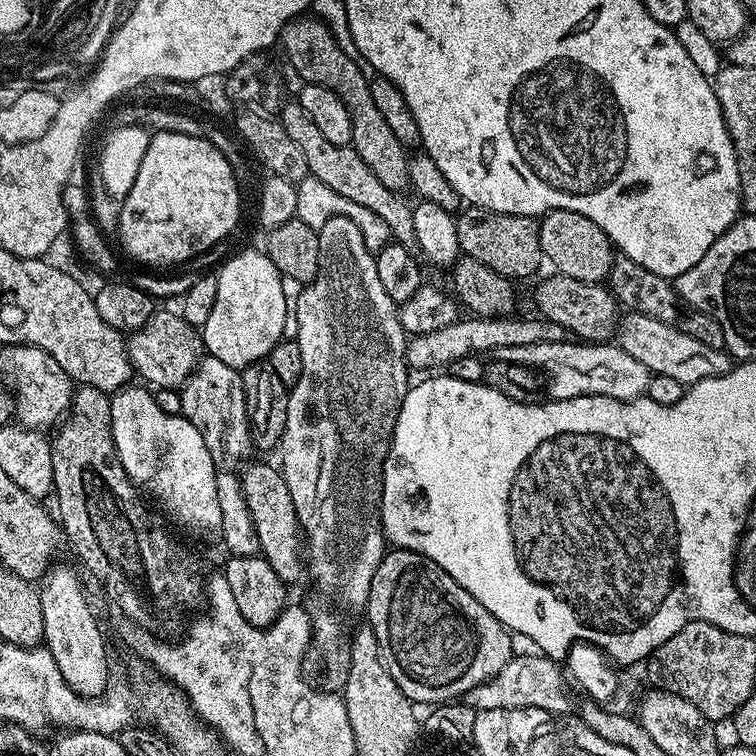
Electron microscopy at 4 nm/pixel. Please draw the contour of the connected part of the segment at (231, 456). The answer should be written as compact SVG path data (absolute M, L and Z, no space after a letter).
M205 355L180 390L181 415L198 429L210 458L224 470L231 469L234 466L231 464L239 460L247 461L247 456L254 452L244 385L244 377L237 369Z

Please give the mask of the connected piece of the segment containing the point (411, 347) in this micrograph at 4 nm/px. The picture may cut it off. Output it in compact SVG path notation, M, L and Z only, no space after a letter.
M481 316L479 318L459 318L452 325L442 326L440 330L431 331L421 336L413 335L408 341L404 355L409 369L432 368L428 370L447 369L451 360L466 358L477 354L495 354L500 347L523 346L538 342L558 342L565 339L565 329L554 322L543 318L536 320L516 320L509 316Z

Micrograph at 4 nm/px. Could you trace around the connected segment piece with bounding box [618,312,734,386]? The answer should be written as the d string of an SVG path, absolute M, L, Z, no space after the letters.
M628 312L619 317L618 344L652 374L674 378L685 386L702 382L702 378L726 374L734 366L733 357L724 348L706 346L698 342L698 338L690 338L690 334L674 330L674 326L666 326L666 322L658 322L658 318L646 318L646 314L637 312Z

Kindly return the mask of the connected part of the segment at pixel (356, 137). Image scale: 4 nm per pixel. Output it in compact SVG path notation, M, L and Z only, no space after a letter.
M305 14L297 19L288 21L284 31L280 33L279 43L284 44L284 52L292 63L292 68L301 76L304 84L326 86L326 90L334 90L338 98L342 98L342 106L350 110L350 126L354 126L351 149L370 166L370 170L390 190L400 194L409 187L408 162L406 149L387 124L386 118L378 111L374 97L370 94L371 80L367 80L354 61L342 50L330 28L321 19L312 14Z

